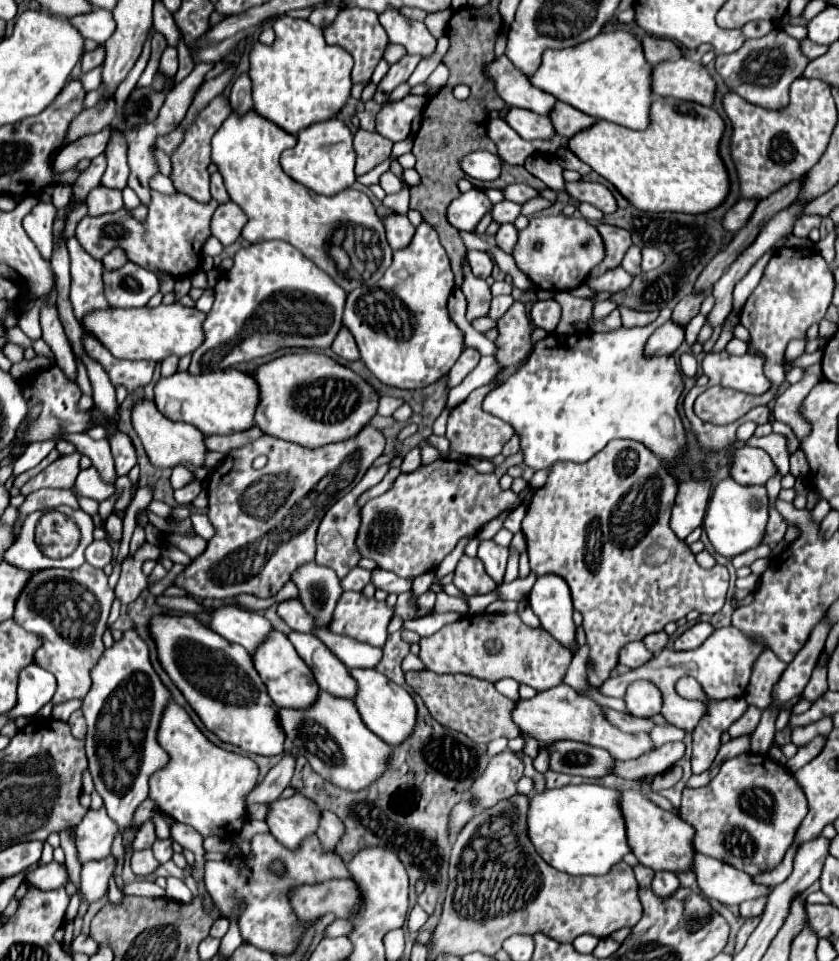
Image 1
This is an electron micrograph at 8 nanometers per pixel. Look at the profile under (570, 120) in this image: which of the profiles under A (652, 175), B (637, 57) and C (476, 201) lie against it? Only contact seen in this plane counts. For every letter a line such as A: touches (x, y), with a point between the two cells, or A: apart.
A: touches (582, 130)
B: touches (578, 109)
C: apart

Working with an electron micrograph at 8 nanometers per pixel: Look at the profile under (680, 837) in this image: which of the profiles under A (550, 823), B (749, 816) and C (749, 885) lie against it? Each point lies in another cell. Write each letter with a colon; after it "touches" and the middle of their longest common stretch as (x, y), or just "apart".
A: touches (625, 823)
B: touches (693, 827)
C: touches (693, 861)

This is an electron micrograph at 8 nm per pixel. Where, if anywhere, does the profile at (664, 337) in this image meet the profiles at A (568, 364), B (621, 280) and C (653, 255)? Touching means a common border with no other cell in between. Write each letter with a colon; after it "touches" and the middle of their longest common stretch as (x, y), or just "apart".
A: touches (647, 339)
B: apart
C: apart

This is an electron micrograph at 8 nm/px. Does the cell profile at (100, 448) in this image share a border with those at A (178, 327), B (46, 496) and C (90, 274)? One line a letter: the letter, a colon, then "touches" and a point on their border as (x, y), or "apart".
A: apart
B: apart
C: apart

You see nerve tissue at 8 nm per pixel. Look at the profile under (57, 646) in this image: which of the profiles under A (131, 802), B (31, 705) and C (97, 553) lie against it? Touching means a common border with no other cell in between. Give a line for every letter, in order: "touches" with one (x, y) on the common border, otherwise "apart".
A: touches (90, 675)
B: touches (51, 673)
C: touches (93, 566)

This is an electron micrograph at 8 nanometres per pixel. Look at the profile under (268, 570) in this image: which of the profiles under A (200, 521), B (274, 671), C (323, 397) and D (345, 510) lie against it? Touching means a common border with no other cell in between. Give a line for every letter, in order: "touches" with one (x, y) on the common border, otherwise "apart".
A: touches (211, 525)
B: apart
C: touches (316, 447)
D: touches (330, 507)

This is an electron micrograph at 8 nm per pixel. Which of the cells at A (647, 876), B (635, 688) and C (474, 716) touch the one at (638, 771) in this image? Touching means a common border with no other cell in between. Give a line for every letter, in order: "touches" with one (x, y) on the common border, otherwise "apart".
A: apart
B: apart
C: apart

